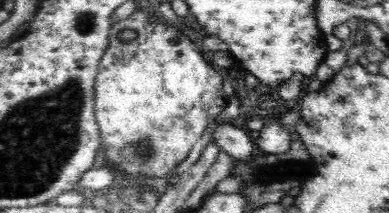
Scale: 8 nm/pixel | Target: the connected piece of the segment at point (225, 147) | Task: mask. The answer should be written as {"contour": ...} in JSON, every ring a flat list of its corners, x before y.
{"contour":[[224,122,214,131,212,137,221,150,233,156,239,162,245,162,247,157,253,155,255,144,251,142,249,131,243,130,235,122]]}

